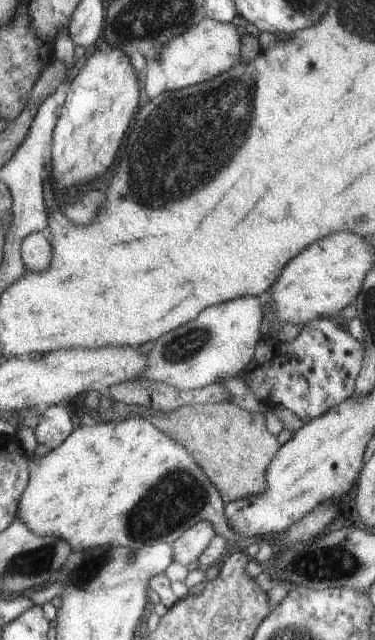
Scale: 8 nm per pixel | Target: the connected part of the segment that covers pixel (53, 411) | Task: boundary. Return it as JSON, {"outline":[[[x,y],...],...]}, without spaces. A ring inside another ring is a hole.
{"outline":[[[65,402],[41,408],[39,424],[35,428],[39,444],[58,448],[73,432],[73,420]]]}

